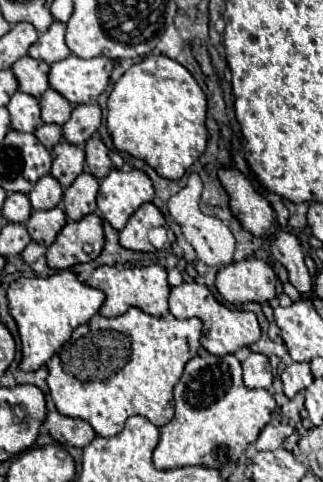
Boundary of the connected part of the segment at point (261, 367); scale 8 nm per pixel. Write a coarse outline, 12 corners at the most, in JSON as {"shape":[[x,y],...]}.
{"shape":[[252,352],[244,362],[248,388],[270,388],[272,368],[264,354]]}

